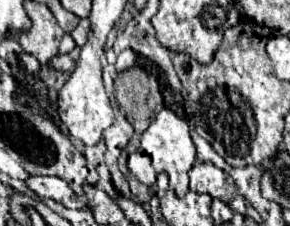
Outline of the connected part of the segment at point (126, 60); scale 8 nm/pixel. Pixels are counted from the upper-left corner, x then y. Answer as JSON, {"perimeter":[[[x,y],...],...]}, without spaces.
{"perimeter":[[[124,50],[118,54],[118,62],[116,62],[116,70],[124,72],[128,68],[132,68],[136,64],[136,54],[132,50]]]}

